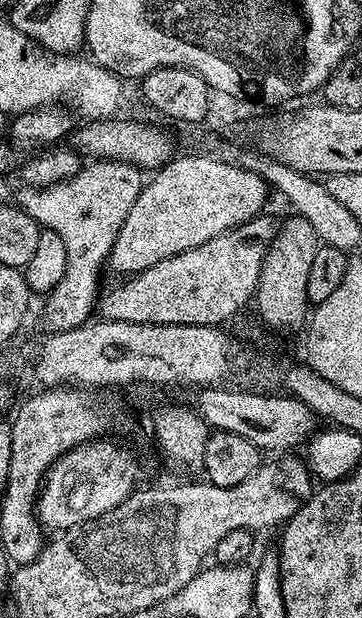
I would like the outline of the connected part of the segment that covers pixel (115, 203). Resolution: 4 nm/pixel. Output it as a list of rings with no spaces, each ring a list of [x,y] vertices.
[[[100,159],[87,162],[70,179],[57,183],[51,187],[28,187],[23,186],[22,192],[16,199],[17,206],[28,213],[37,221],[39,228],[47,231],[54,231],[64,241],[68,249],[68,269],[66,276],[56,285],[56,289],[45,296],[46,323],[50,326],[51,332],[59,332],[76,329],[83,323],[91,322],[96,311],[96,304],[100,294],[98,287],[98,274],[102,267],[107,266],[110,250],[120,233],[120,225],[124,225],[124,217],[128,217],[128,209],[136,201],[136,197],[142,192],[144,186],[144,175],[137,167],[130,163],[115,163],[112,159]]]

